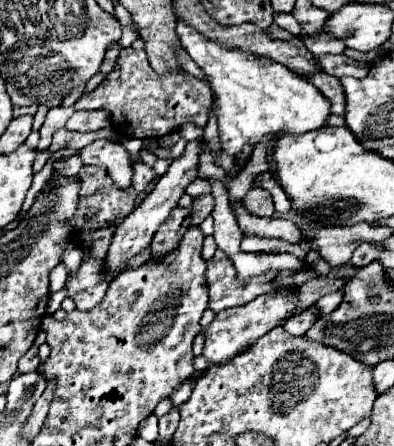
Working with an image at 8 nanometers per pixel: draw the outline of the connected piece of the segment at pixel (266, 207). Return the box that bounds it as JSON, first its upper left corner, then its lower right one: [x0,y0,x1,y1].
[244,187,274,217]

